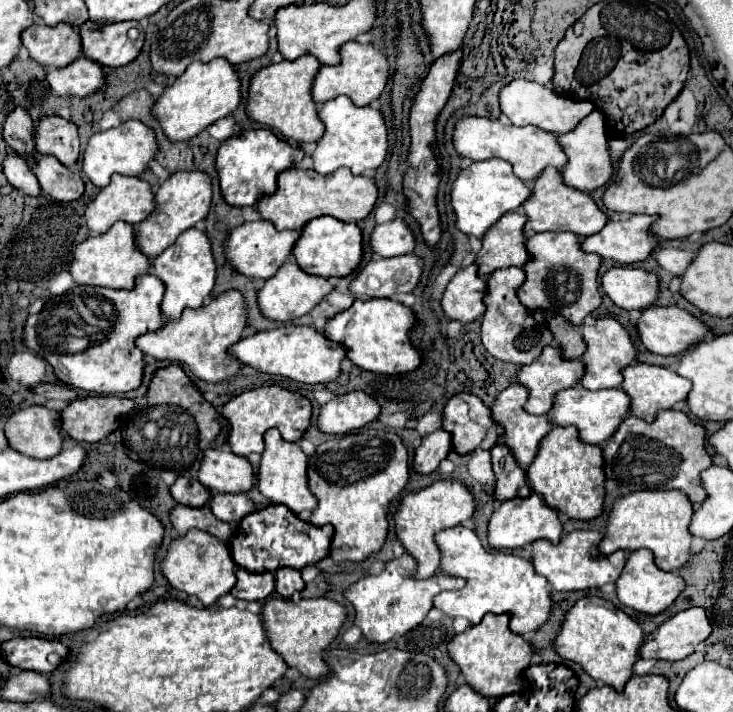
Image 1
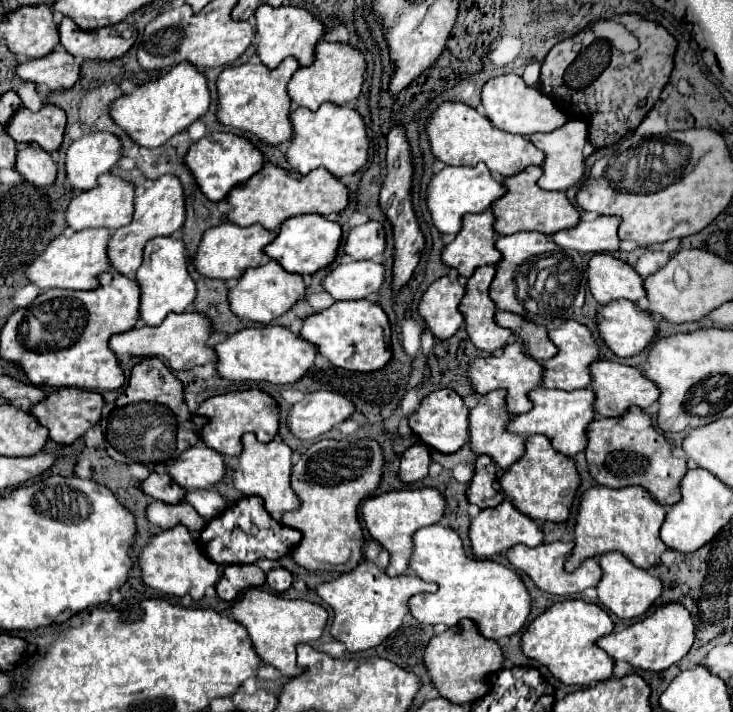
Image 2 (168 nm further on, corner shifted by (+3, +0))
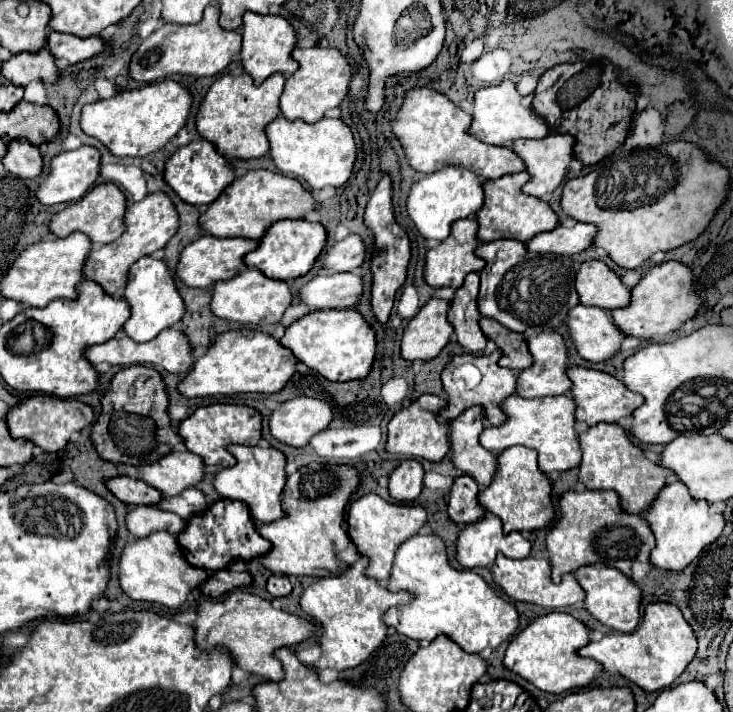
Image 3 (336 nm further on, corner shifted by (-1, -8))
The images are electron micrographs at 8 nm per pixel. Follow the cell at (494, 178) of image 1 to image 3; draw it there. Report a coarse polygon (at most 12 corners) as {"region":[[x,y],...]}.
{"region":[[449,166],[413,184],[407,212],[423,238],[485,204],[481,178]]}

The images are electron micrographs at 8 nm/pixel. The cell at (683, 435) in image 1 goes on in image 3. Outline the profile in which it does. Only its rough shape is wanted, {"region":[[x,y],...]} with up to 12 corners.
{"region":[[615,422],[581,432],[579,482],[645,514],[669,478]]}

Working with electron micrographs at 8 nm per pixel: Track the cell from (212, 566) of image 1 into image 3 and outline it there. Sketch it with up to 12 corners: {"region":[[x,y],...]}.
{"region":[[177,536],[125,546],[119,582],[133,600],[179,608],[209,572]]}

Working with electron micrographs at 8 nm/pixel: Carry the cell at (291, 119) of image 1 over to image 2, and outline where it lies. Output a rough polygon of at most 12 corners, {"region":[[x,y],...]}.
{"region":[[241,64],[217,76],[217,120],[287,142],[287,82],[299,64]]}

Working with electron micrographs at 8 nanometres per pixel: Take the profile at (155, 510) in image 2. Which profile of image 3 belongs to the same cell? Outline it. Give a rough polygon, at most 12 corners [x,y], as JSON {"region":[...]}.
{"region":[[135,506],[127,528],[135,536],[181,534],[187,520],[155,506]]}

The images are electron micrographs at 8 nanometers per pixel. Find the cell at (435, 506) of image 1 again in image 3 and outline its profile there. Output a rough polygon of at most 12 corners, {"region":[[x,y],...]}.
{"region":[[367,494],[347,510],[349,536],[385,582],[397,548],[427,524],[423,506]]}

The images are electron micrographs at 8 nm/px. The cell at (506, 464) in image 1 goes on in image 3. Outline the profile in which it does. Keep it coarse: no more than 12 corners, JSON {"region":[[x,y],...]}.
{"region":[[471,476],[455,480],[449,516],[457,524],[485,516]]}

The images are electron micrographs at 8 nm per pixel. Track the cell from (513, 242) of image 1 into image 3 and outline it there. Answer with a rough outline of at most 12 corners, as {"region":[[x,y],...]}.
{"region":[[475,218],[453,222],[449,238],[425,256],[433,288],[459,288],[481,272]]}

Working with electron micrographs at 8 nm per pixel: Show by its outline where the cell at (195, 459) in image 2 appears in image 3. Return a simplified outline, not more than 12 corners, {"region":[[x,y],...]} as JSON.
{"region":[[173,450],[143,466],[141,480],[177,496],[205,478],[203,460]]}

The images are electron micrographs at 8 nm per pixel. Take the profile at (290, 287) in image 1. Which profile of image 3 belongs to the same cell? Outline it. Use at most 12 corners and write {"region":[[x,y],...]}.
{"region":[[257,268],[213,286],[211,310],[251,326],[277,324],[293,296]]}

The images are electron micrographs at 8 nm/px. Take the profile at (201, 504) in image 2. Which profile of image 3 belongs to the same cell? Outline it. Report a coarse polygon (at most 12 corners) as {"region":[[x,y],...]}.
{"region":[[197,488],[165,498],[157,504],[181,518],[209,508],[205,494]]}

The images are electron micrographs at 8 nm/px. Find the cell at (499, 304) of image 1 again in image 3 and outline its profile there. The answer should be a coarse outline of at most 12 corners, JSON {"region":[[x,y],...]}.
{"region":[[467,274],[457,290],[449,322],[463,348],[483,352],[477,308],[479,274]]}

